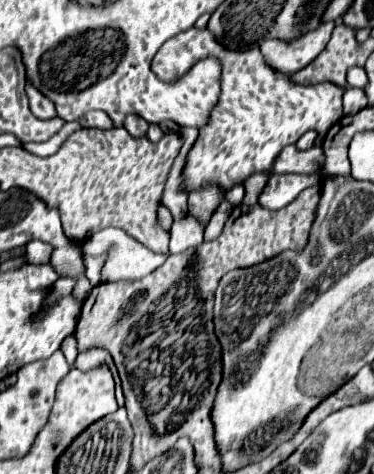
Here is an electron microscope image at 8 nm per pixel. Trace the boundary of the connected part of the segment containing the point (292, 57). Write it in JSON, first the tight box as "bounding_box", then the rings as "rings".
{"bounding_box":[261,22,333,74],"rings":[[[325,22],[321,28],[307,32],[301,40],[265,40],[261,44],[261,52],[275,70],[283,74],[295,74],[325,50],[331,30],[333,22]]]}

